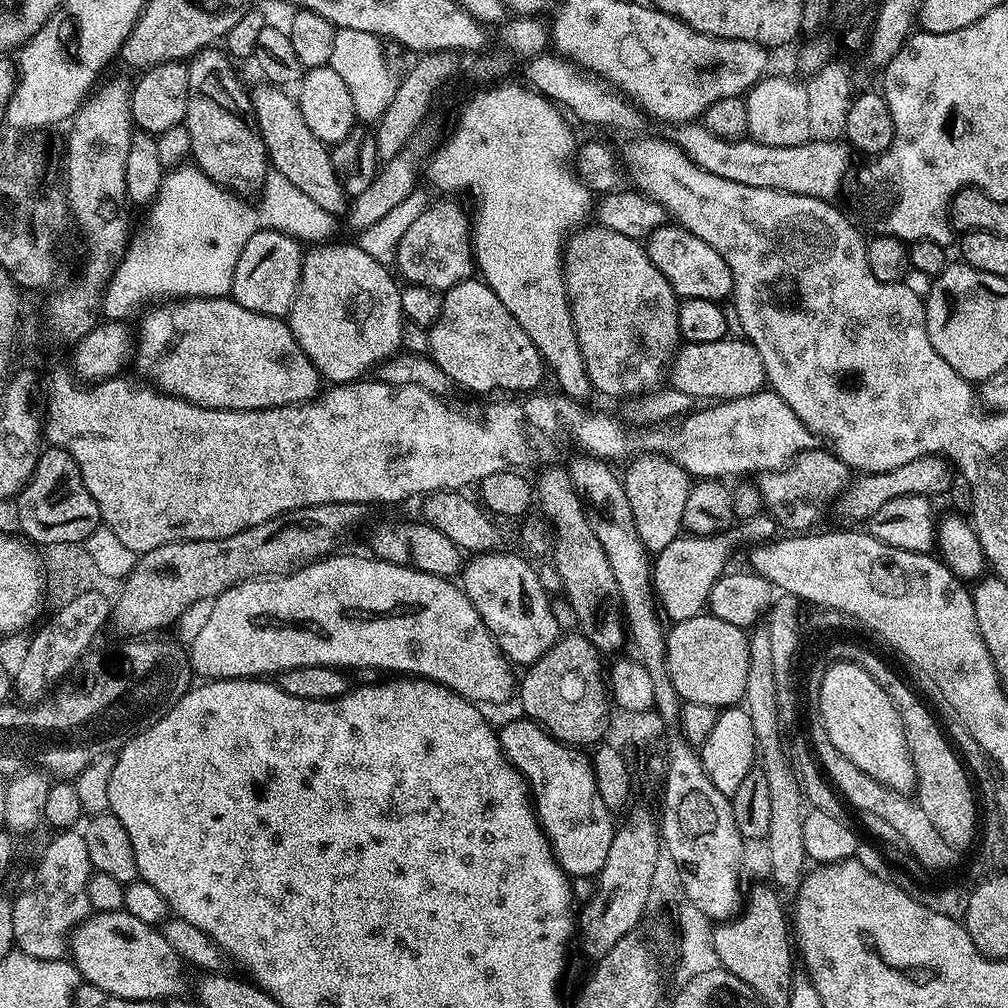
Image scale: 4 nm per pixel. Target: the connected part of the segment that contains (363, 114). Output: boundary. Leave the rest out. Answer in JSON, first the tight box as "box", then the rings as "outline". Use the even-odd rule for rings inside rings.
{"box":[328,28,399,124],"outline":[[[341,28],[337,31],[334,50],[331,51],[331,62],[328,65],[341,75],[342,82],[349,87],[356,117],[366,124],[375,123],[380,119],[399,84],[388,70],[381,45],[383,46],[383,43],[379,37],[370,35],[366,31]]]}

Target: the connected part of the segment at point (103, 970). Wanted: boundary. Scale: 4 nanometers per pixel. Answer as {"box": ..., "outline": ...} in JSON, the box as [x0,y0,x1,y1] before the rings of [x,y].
{"box":[70,910,185,1000],"outline":[[[123,910],[119,912],[92,912],[81,924],[77,925],[70,937],[70,959],[80,971],[83,983],[92,984],[106,994],[117,996],[118,998],[126,998],[127,1000],[166,1000],[176,998],[181,995],[180,987],[184,984],[185,965],[178,958],[178,954],[174,954],[174,950],[170,950],[170,945],[166,943],[166,938],[162,938],[162,934],[153,925],[146,922],[138,922],[138,918],[134,918],[130,913]]]}

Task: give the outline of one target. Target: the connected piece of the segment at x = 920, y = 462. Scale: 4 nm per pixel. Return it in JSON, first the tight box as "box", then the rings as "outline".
{"box":[834,455,953,522],"outline":[[[943,455],[919,456],[914,458],[914,462],[906,462],[906,466],[898,466],[898,470],[853,475],[840,494],[836,496],[834,506],[840,516],[849,516],[852,520],[867,522],[881,506],[886,506],[886,502],[892,501],[893,498],[903,496],[943,497],[950,490],[953,475],[953,469]]]}

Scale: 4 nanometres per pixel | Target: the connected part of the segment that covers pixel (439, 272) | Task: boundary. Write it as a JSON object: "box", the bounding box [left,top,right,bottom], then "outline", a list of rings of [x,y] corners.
{"box":[394,200,474,290],"outline":[[[452,200],[429,203],[428,209],[406,230],[394,268],[407,283],[437,290],[453,288],[469,279],[474,272],[469,213],[467,216]]]}

